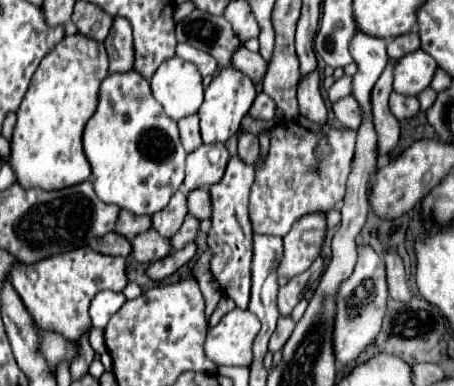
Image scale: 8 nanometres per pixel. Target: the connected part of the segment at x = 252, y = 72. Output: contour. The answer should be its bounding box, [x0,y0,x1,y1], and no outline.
[232,45,266,83]

